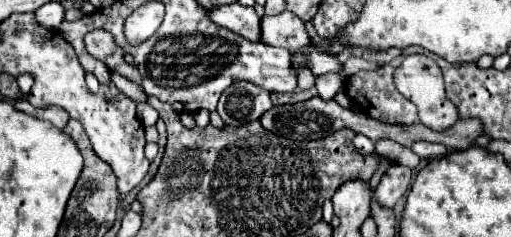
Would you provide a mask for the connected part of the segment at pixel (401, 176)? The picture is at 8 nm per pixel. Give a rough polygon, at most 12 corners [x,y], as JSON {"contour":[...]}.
{"contour":[[391,164],[375,188],[393,208],[411,184],[411,168]]}

